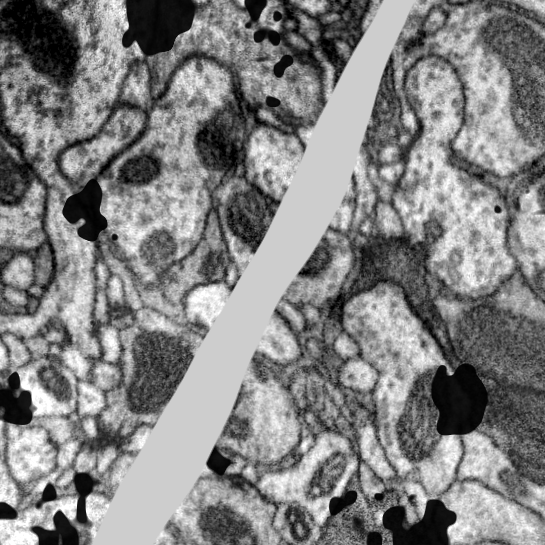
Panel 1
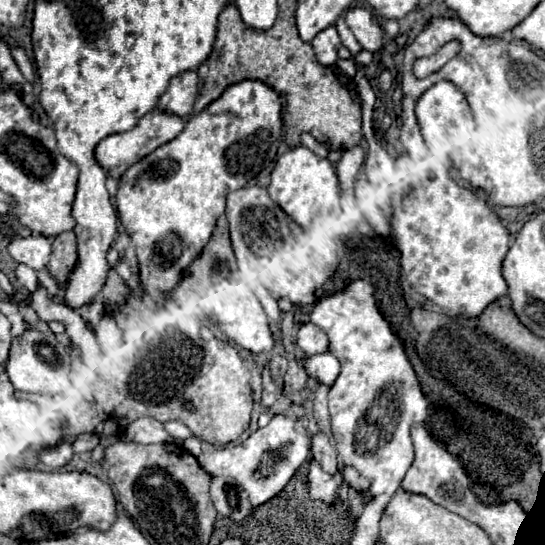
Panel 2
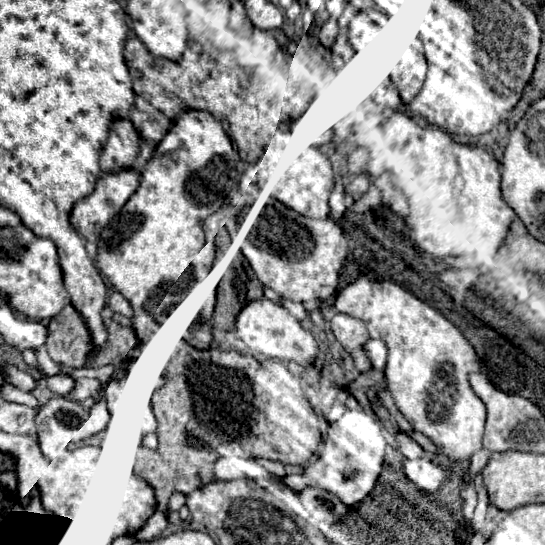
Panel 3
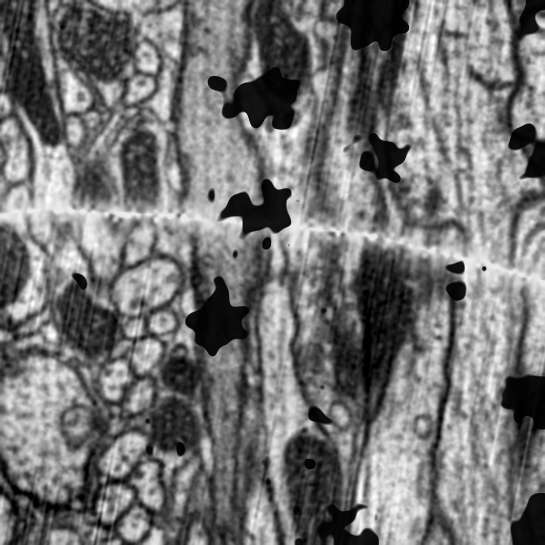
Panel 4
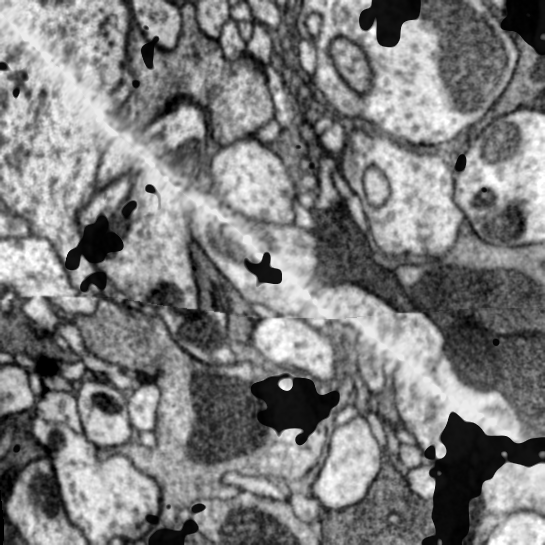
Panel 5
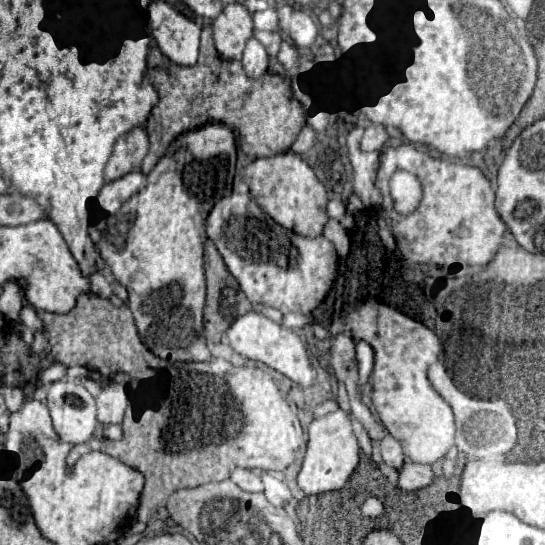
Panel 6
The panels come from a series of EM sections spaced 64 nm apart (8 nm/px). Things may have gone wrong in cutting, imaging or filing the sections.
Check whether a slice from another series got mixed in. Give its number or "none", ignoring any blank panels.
4

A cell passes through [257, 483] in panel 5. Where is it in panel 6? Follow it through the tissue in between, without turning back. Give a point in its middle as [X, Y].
[248, 481]

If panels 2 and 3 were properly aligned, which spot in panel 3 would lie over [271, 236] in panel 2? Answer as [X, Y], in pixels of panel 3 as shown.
[276, 227]

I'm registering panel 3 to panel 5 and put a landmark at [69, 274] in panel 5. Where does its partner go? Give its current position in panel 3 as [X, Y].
[68, 277]

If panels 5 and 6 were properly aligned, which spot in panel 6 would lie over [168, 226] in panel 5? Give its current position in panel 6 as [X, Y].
[184, 217]

